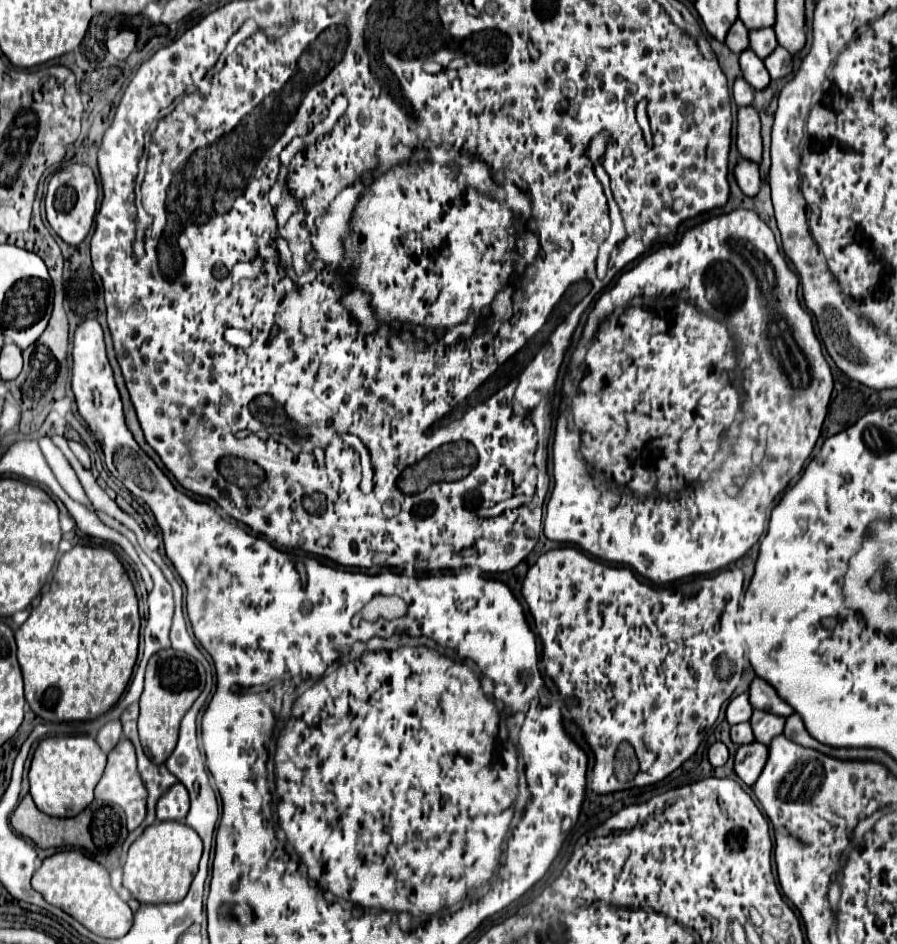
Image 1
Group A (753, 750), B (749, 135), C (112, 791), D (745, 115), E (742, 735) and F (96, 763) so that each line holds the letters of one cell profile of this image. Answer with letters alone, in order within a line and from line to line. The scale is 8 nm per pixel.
A
B D
C
E
F

